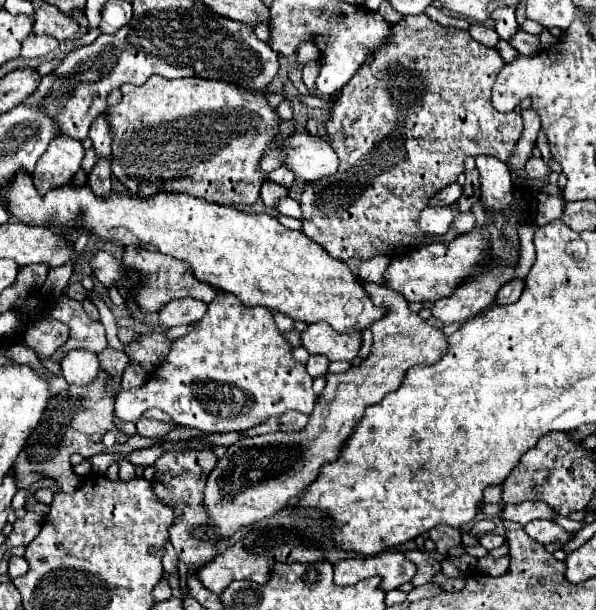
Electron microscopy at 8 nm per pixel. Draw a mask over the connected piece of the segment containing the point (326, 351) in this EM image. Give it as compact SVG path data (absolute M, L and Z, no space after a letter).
M317 322L301 332L301 346L309 354L321 354L329 360L351 362L361 348L361 332L339 334L331 330L331 326L327 326L325 322Z

